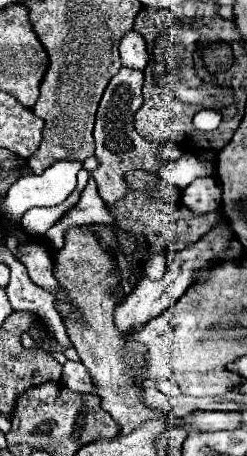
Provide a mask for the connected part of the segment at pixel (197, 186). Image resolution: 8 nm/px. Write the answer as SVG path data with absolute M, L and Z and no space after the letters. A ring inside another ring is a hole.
M197 178L181 192L181 202L193 214L207 214L211 210L217 210L221 206L219 182L213 178Z

